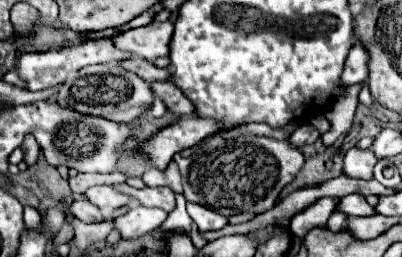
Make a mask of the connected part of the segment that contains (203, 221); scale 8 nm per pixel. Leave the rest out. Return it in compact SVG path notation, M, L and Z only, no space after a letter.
M187 202L187 212L193 218L193 222L199 226L201 232L205 232L205 230L221 230L227 224L227 218L219 216L217 212L213 212L209 208L193 204L193 202Z

